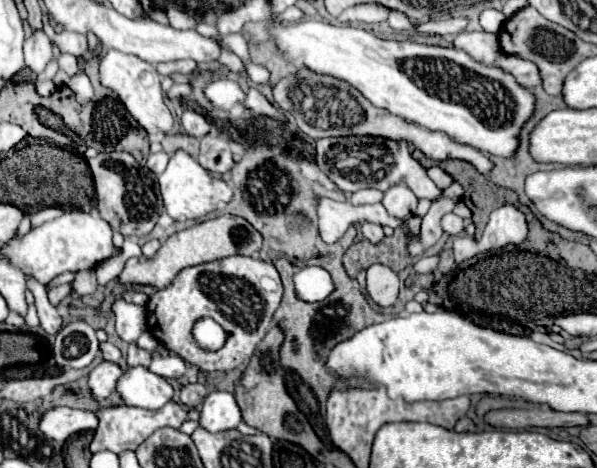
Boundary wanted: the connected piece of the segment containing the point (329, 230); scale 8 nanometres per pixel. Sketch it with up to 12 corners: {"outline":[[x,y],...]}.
{"outline":[[320,199],[318,227],[326,243],[338,241],[348,225],[364,221],[406,227],[380,211],[380,203],[354,207]]}

